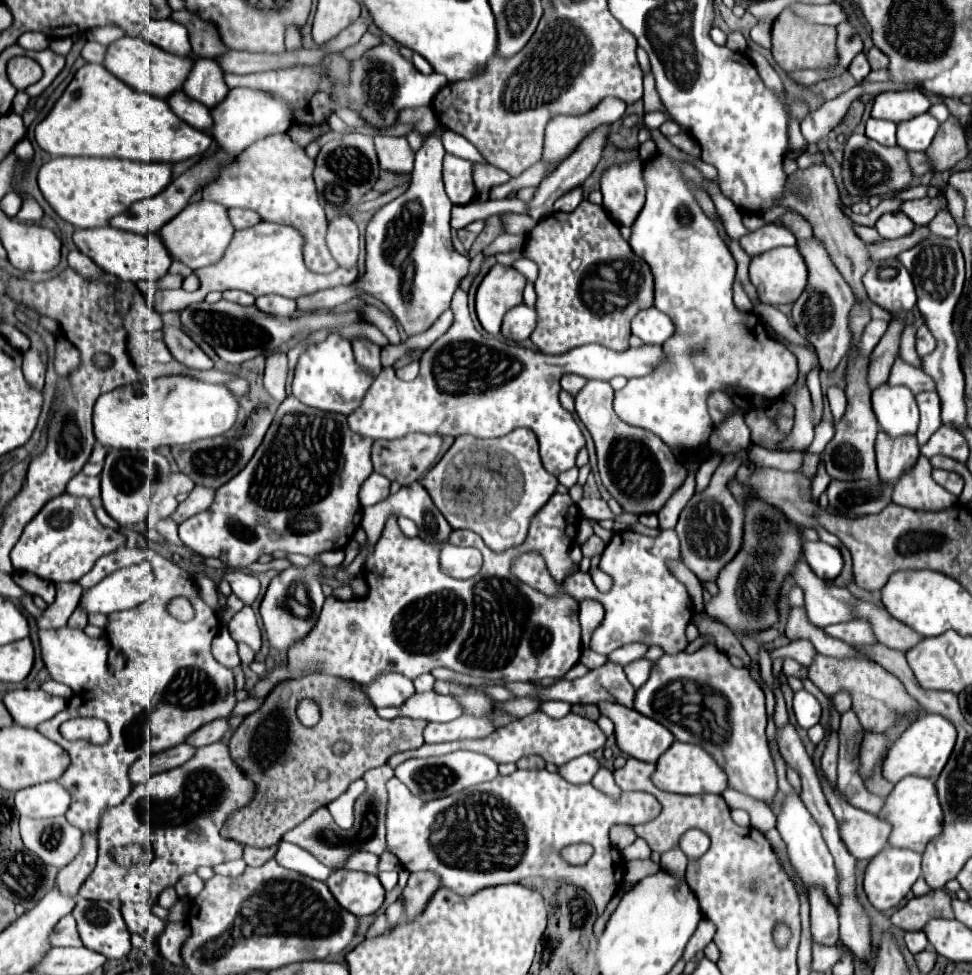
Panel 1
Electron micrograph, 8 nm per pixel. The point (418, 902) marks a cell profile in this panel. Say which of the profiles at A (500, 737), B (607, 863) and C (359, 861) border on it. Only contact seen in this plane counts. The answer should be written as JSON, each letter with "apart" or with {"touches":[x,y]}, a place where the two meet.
{"A":"apart","B":{"touches":[430,871]},"C":"apart"}

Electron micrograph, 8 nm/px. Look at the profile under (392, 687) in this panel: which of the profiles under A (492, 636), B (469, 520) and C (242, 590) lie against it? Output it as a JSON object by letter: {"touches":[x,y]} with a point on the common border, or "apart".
{"A":{"touches":[382,674]},"B":"apart","C":"apart"}

